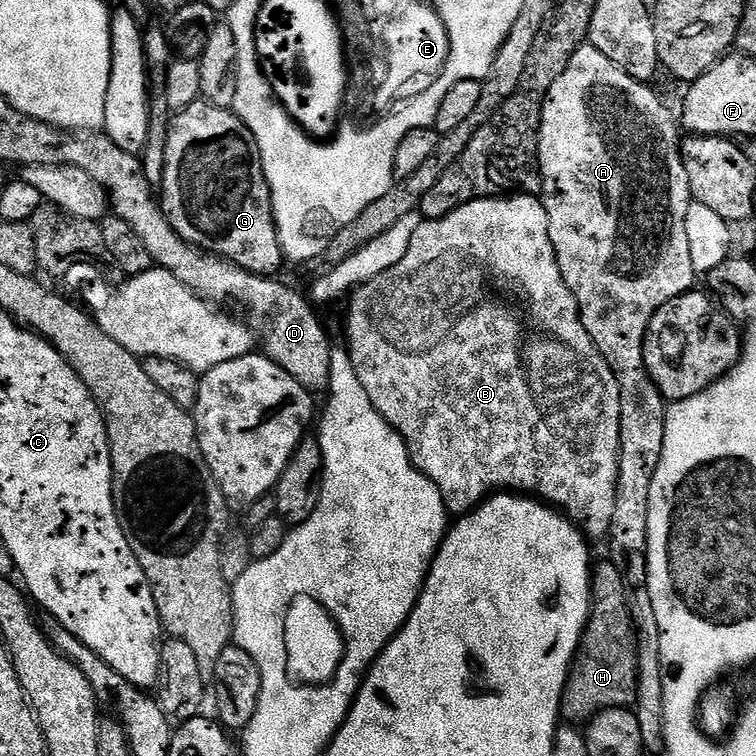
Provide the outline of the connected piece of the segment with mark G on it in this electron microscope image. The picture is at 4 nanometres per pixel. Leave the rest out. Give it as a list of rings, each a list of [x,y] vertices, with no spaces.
[[[196,98],[189,108],[171,117],[166,138],[166,166],[162,185],[162,207],[170,226],[185,242],[234,262],[247,272],[269,278],[286,264],[278,238],[272,209],[272,195],[262,166],[258,142],[235,111],[219,108],[203,98]]]

